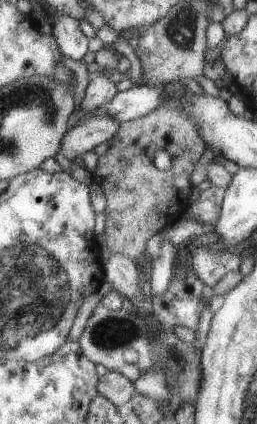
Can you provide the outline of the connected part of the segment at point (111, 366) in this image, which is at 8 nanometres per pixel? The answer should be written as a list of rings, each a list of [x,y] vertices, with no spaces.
[[[99,301],[79,343],[95,365],[103,365],[109,371],[125,374],[134,382],[147,375],[153,367],[163,367],[171,396],[178,396],[181,401],[195,406],[203,383],[202,354],[192,344],[181,341],[173,329],[161,322],[149,325],[149,319],[151,315],[141,315],[129,306],[121,310],[109,310]]]

